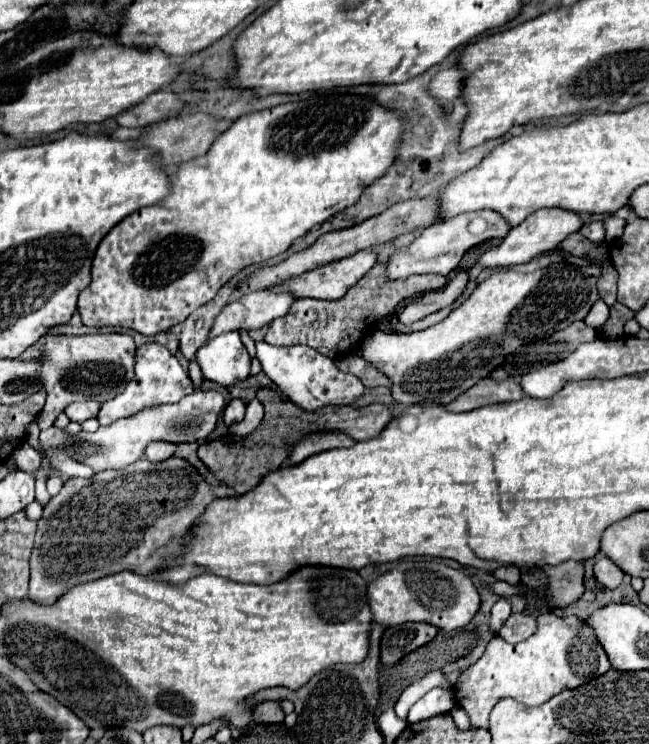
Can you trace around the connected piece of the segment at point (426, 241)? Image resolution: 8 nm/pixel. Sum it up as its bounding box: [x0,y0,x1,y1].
[387,210,511,280]

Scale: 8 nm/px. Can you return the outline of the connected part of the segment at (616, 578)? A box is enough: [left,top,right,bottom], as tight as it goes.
[595,556,625,588]

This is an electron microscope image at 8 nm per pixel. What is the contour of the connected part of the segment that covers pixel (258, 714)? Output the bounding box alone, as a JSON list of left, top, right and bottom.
[253,700,285,724]

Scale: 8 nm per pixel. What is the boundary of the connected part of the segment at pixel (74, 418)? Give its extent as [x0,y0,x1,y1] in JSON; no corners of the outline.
[63,400,99,422]

